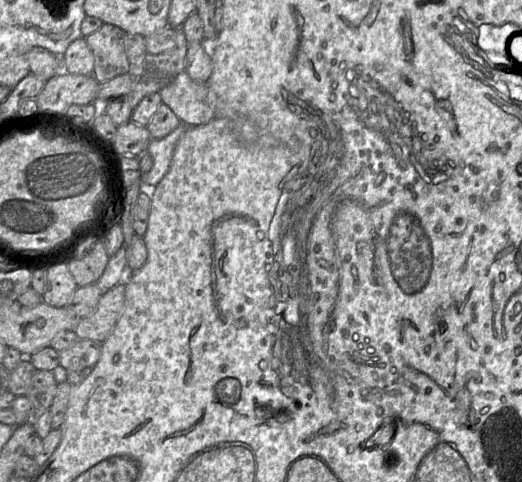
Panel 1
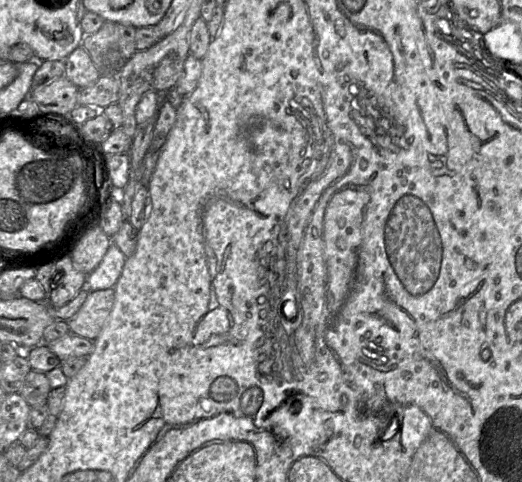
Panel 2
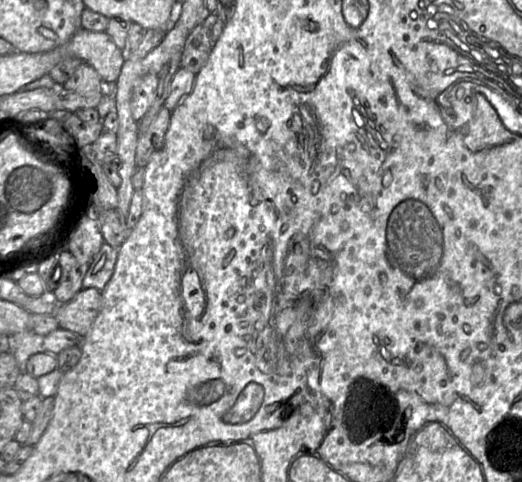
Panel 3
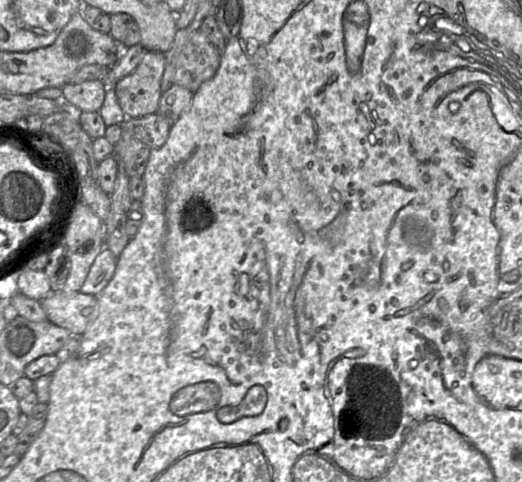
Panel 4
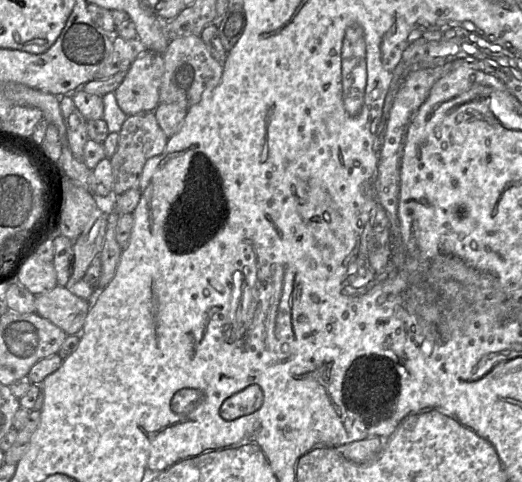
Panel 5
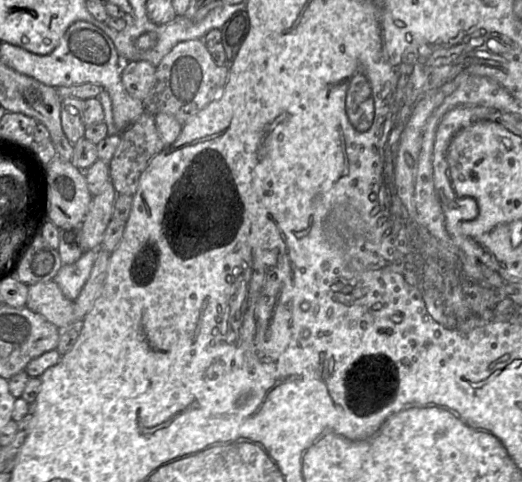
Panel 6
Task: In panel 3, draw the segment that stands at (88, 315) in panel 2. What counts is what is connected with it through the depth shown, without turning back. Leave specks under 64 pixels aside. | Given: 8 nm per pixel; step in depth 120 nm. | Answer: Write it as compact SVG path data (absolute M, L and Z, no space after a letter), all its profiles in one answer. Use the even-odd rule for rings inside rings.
M88 288L79 291L69 302L58 305L56 307L56 310L54 311L54 314L49 315L54 315L54 317L57 319L59 323L60 328L70 330L75 334L77 334L78 336L84 337L89 332L94 321L99 315L101 307L102 307L102 292L96 288Z

